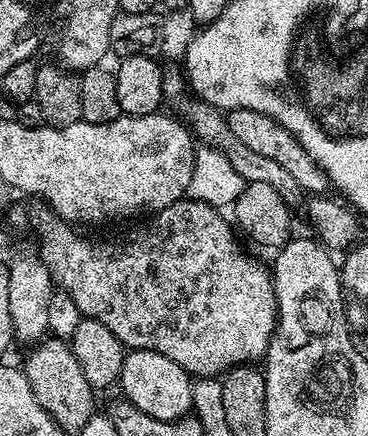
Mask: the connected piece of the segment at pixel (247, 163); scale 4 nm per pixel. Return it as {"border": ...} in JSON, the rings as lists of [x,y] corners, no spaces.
{"border":[[[167,62],[163,66],[162,97],[165,106],[171,112],[177,113],[182,122],[203,144],[217,147],[218,150],[226,152],[227,157],[232,161],[232,167],[236,169],[236,173],[240,173],[243,184],[264,181],[265,184],[272,185],[272,188],[279,191],[280,197],[289,208],[297,209],[298,206],[298,208],[303,206],[302,187],[296,185],[295,179],[288,174],[288,169],[284,169],[284,165],[279,165],[277,161],[271,161],[269,157],[263,157],[260,153],[252,153],[252,149],[248,149],[248,145],[244,145],[244,141],[240,141],[240,137],[236,137],[236,133],[232,133],[229,118],[219,108],[195,98],[186,82],[185,70],[179,64],[177,67],[176,64]]]}

